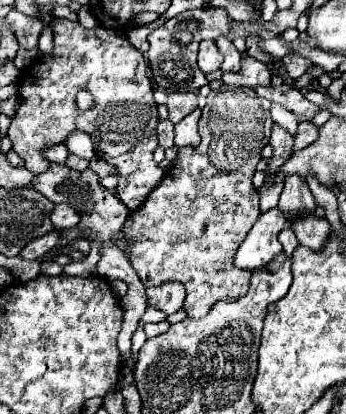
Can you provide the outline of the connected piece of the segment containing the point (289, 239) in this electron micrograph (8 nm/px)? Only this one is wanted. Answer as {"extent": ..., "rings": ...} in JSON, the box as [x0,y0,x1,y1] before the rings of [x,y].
{"extent":[278,228,298,258],"rings":[[[284,228],[284,230],[278,234],[278,240],[280,240],[280,244],[284,246],[284,256],[290,258],[292,252],[294,252],[294,248],[298,246],[298,240],[296,240],[292,228]]]}

